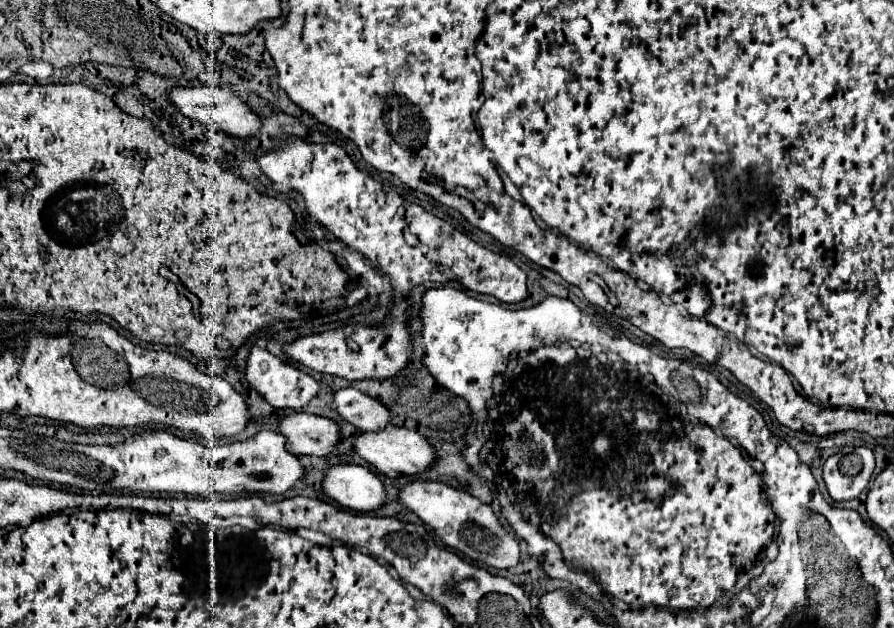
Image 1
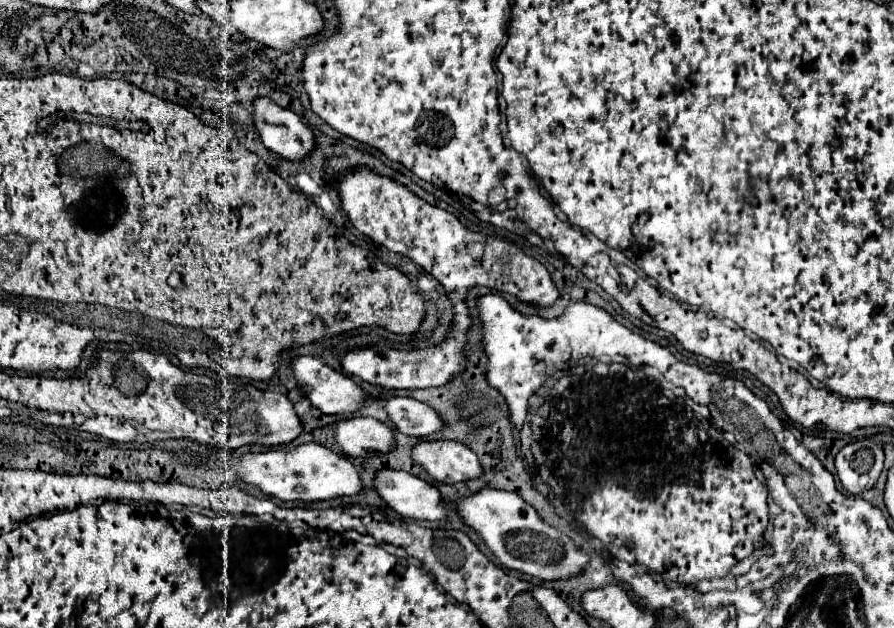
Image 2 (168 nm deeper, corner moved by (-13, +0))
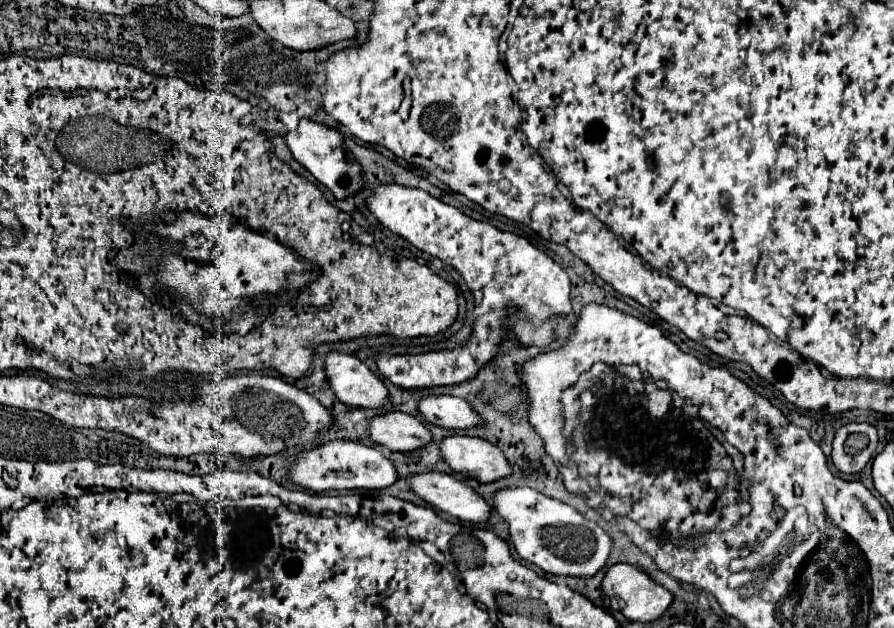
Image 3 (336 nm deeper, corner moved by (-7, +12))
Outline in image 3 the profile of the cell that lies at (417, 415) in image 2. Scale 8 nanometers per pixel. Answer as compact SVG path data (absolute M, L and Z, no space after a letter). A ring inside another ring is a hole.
M429 395L419 401L423 417L445 429L471 429L483 425L479 413L463 399L449 395Z

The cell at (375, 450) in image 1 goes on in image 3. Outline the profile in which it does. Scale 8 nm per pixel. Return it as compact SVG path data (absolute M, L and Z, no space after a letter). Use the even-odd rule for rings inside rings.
M453 435L443 439L441 451L455 473L479 483L491 483L511 475L511 465L507 457L503 457L503 451L485 439Z

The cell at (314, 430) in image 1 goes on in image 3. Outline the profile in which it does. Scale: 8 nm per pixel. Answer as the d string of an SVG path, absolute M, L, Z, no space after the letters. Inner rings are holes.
M393 411L371 421L371 439L393 451L411 453L427 447L433 441L433 433L419 417Z

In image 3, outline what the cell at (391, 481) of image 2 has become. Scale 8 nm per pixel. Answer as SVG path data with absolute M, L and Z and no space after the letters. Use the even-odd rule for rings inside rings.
M421 473L409 479L411 489L429 505L463 521L485 523L493 505L473 487L447 473Z

